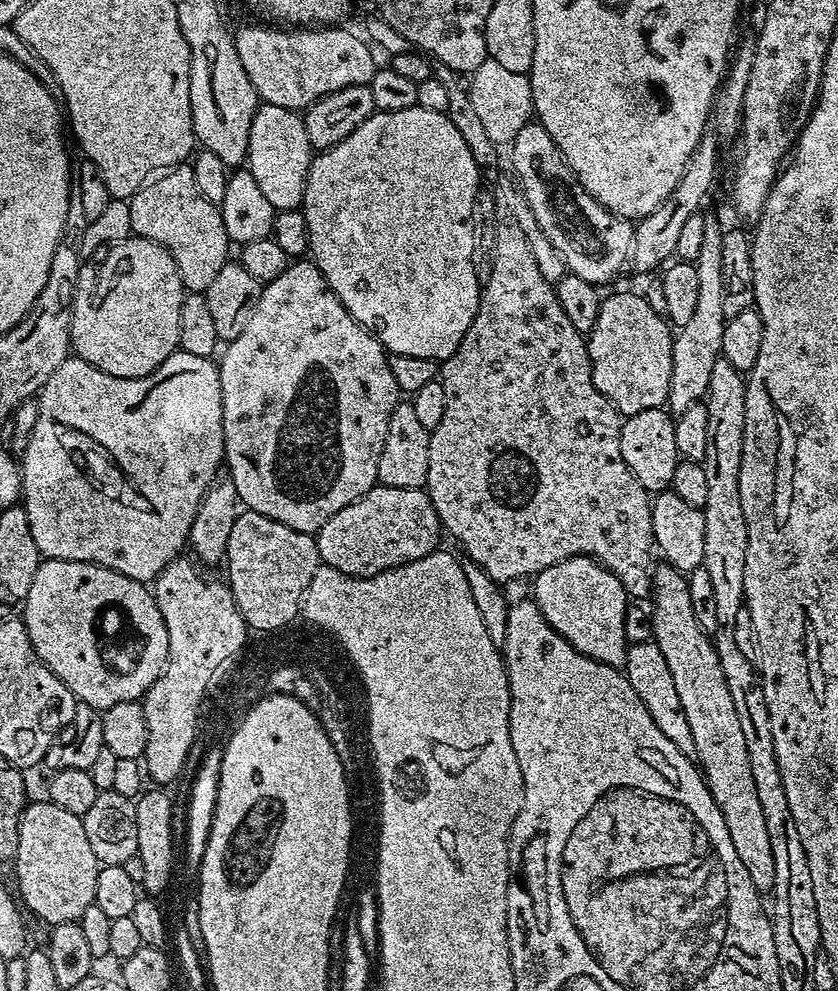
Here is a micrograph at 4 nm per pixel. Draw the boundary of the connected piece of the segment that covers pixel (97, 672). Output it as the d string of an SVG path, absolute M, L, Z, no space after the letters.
M41 559L40 563L36 565L36 573L30 582L30 590L26 594L22 627L27 636L27 641L30 642L30 648L34 650L34 656L62 682L66 682L66 686L76 696L79 703L102 713L108 712L119 704L135 704L143 701L148 691L154 686L154 682L158 682L160 672L168 660L166 622L162 622L162 610L158 610L155 591L149 585L134 582L134 578L126 578L126 574L118 574L118 570L110 570L106 566L98 566L94 562Z

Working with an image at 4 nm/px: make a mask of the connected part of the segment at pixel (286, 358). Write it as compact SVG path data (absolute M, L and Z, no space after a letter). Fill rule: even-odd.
M300 258L289 263L285 272L278 274L278 278L261 287L258 306L254 314L250 314L250 322L246 322L246 330L242 330L238 338L228 341L226 358L218 361L222 386L226 472L234 482L239 503L247 511L266 514L266 518L274 518L294 530L315 534L327 520L334 518L334 514L338 514L338 510L350 506L358 498L365 496L371 488L377 487L378 458L386 442L390 414L398 403L398 389L394 382L394 374L388 365L389 359L389 353L384 345L351 316L346 306L342 306L342 302L311 259Z

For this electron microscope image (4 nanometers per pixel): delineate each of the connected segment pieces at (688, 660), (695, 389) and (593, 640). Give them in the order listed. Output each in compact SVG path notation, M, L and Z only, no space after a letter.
M661 563L652 574L651 600L656 607L650 612L652 634L670 665L678 699L682 701L686 722L690 722L690 730L694 734L695 763L718 810L722 810L726 830L730 830L730 842L734 842L734 850L738 858L742 858L742 866L746 866L750 882L754 882L757 892L771 893L774 886L774 850L770 850L770 834L766 834L766 817L758 802L758 790L754 786L754 774L750 771L742 726L734 711L726 677L722 675L722 662L718 662L713 637L704 632L698 618L694 618L685 573Z
M711 218L705 219L706 230L702 237L702 251L694 261L698 270L698 299L694 314L686 326L676 328L672 337L672 361L670 362L670 390L668 391L667 411L673 417L682 415L690 406L707 397L710 386L710 373L714 362L721 359L722 330L725 314L722 310L722 238L725 229Z
M569 556L554 566L546 566L534 578L531 595L546 622L574 650L611 668L623 669L630 641L626 638L626 610L630 597L622 582L593 556Z

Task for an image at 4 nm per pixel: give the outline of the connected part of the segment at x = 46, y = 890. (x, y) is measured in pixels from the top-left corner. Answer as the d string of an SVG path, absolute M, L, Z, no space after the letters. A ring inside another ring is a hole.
M40 802L33 807L26 822L26 832L20 843L18 863L26 895L31 898L33 904L40 907L42 912L51 916L53 921L67 921L69 918L79 917L84 909L92 904L94 882L98 882L102 865L100 859L94 854L94 846L90 846L90 838L86 838L83 819L70 814L70 810L62 810L62 806L54 802L48 804Z

